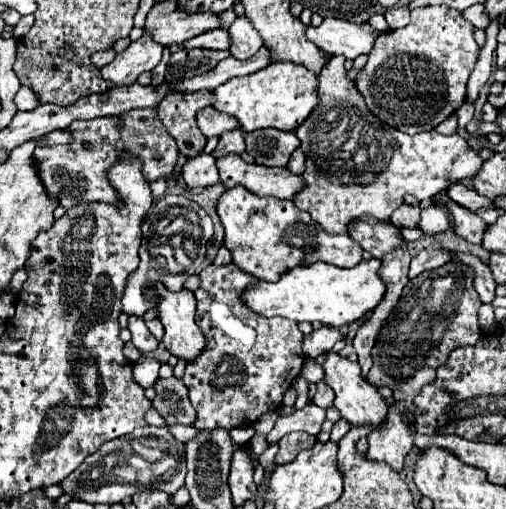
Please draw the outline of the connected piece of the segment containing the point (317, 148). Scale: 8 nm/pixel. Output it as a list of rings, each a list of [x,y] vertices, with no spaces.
[[[331,56],[323,72],[319,74],[319,104],[313,108],[307,120],[295,130],[297,138],[301,140],[301,150],[305,154],[307,168],[301,174],[305,186],[293,196],[293,204],[299,210],[309,212],[311,218],[317,224],[321,224],[325,232],[349,234],[349,224],[359,216],[373,216],[377,220],[389,222],[391,214],[405,202],[405,194],[413,194],[419,200],[427,200],[433,198],[437,192],[445,190],[447,182],[473,178],[479,172],[483,160],[469,148],[469,144],[459,134],[443,136],[435,130],[429,130],[409,136],[373,116],[363,100],[363,94],[347,76],[343,62],[343,56]]]

